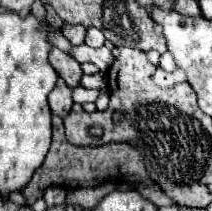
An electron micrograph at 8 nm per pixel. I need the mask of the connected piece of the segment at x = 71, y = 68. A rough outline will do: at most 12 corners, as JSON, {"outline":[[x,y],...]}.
{"outline":[[59,48],[49,54],[49,62],[71,90],[83,76],[81,64]]}

